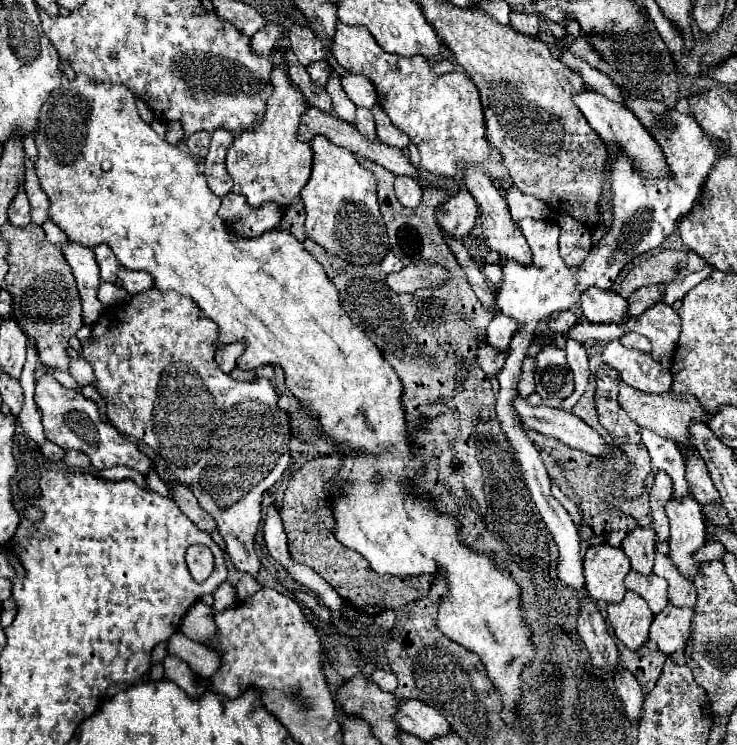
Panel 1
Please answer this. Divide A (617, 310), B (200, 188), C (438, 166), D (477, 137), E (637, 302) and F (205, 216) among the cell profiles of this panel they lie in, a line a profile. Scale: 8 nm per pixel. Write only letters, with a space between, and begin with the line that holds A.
A
B F
C D
E

